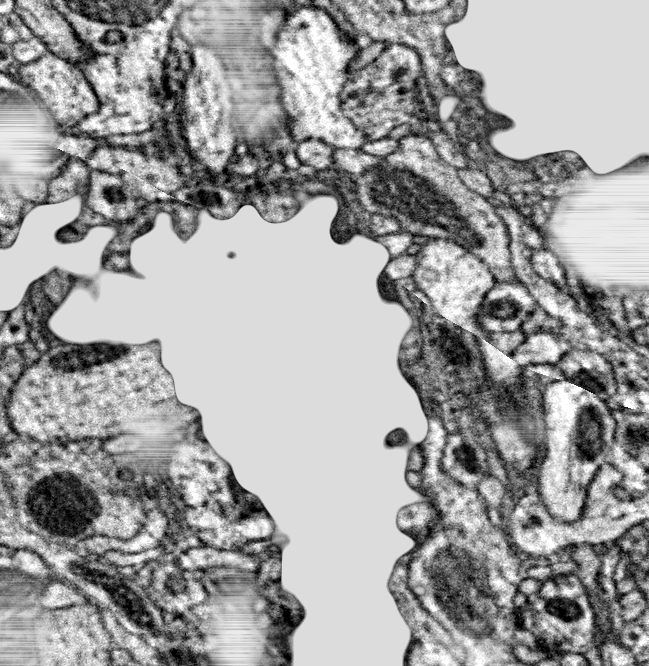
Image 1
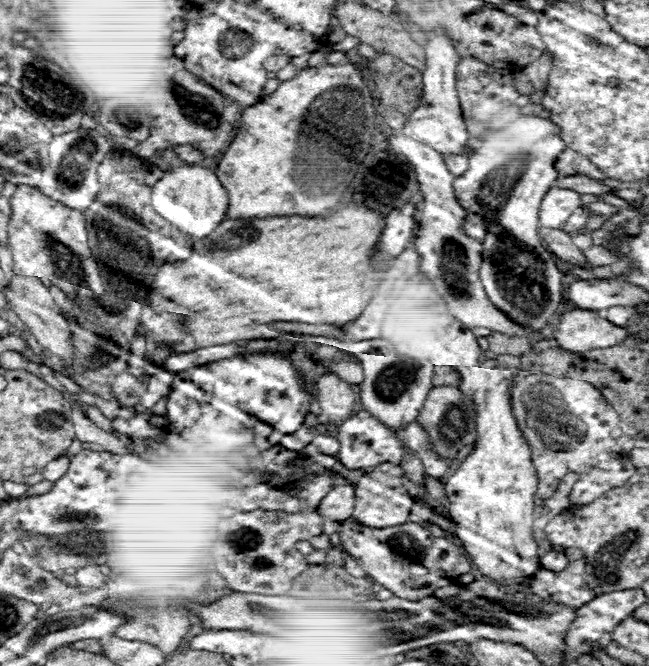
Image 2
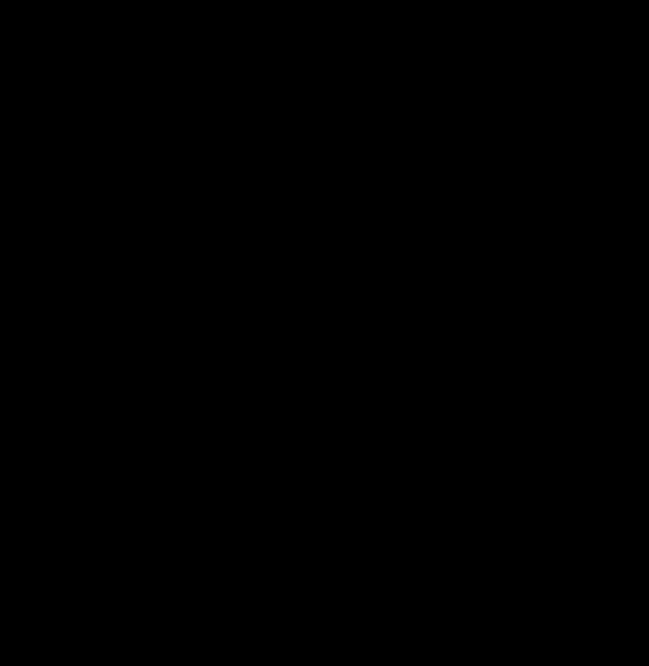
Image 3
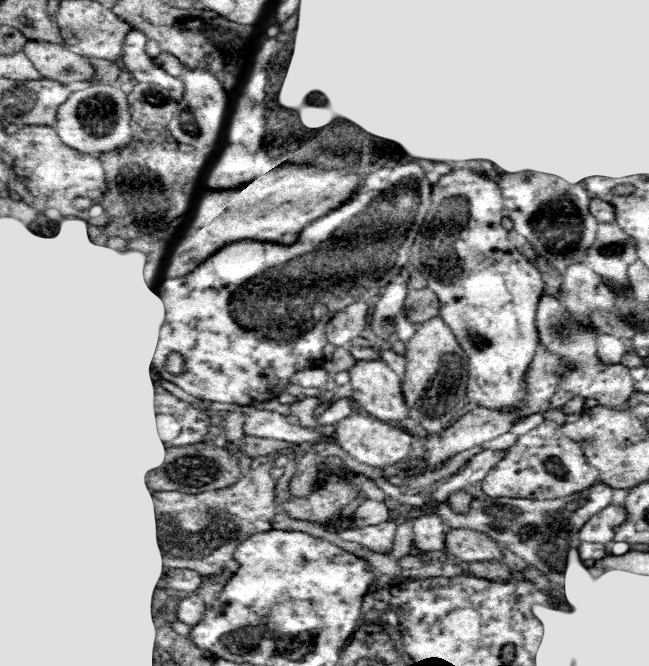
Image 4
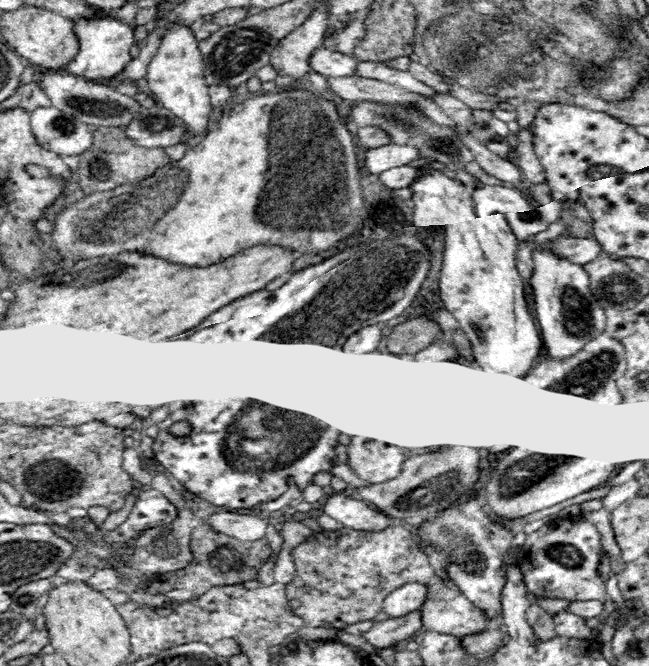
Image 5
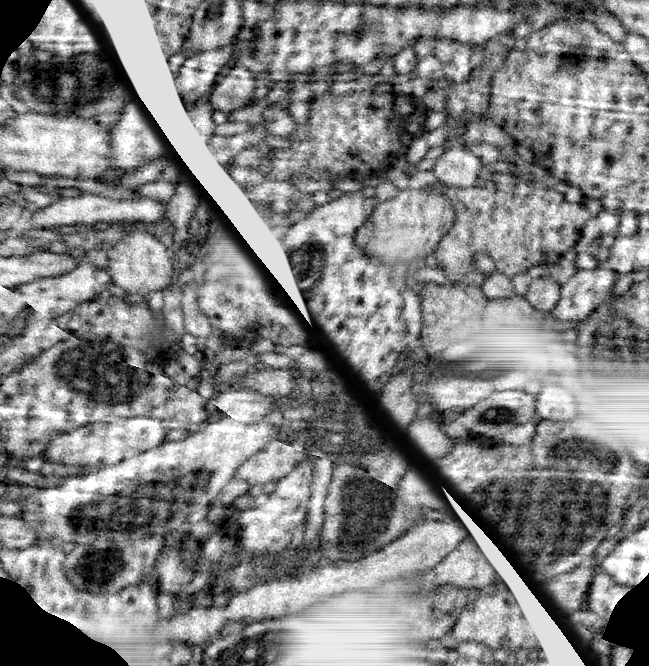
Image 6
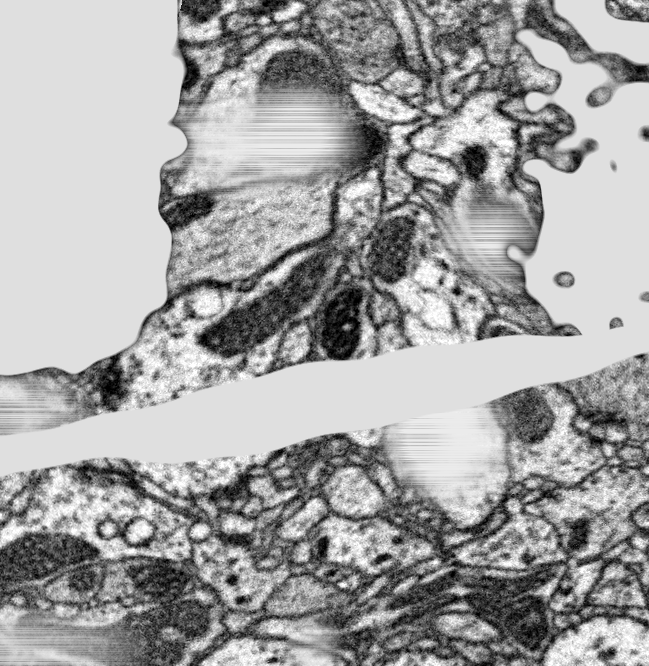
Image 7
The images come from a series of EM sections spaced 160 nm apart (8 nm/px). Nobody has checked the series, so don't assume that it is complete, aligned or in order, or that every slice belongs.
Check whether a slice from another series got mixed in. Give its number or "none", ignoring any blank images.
6

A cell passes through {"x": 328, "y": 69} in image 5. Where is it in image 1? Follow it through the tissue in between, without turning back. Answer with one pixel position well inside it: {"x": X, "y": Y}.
{"x": 314, "y": 59}

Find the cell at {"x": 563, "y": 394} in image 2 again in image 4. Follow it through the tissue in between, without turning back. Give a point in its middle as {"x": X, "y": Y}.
{"x": 611, "y": 385}

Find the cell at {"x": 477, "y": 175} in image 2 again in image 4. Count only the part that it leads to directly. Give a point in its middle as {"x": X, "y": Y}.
{"x": 549, "y": 209}

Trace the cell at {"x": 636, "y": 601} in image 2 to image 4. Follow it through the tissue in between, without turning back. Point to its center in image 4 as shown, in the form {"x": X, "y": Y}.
{"x": 600, "y": 529}

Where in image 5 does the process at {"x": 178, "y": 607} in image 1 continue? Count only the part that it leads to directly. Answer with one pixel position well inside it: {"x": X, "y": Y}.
{"x": 164, "y": 549}

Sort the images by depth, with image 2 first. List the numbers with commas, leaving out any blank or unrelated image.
2, 7, 4, 5, 1

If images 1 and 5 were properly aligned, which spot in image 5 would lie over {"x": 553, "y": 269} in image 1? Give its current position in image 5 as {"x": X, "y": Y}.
{"x": 528, "y": 186}

